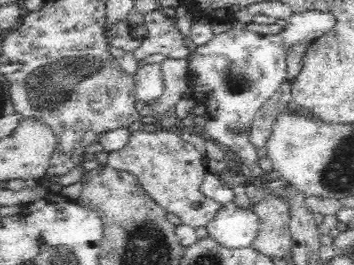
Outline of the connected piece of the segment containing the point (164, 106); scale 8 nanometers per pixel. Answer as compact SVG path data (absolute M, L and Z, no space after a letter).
M167 58L164 63L165 68L165 90L158 99L158 103L151 106L154 113L158 113L161 117L166 113L167 109L180 101L182 94L189 89L189 62L186 58L172 59Z

